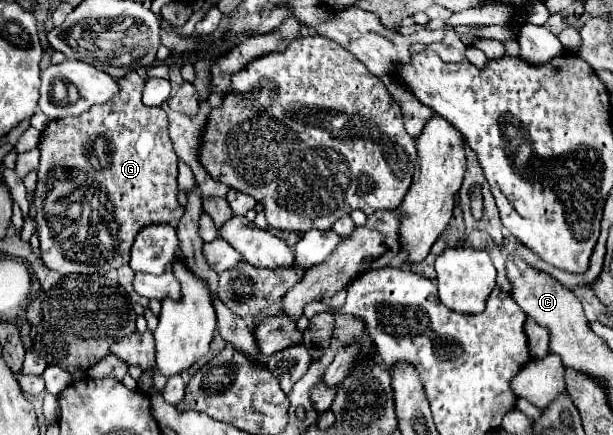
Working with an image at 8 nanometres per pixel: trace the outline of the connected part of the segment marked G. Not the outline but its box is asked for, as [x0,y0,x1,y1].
[34,71,184,269]

